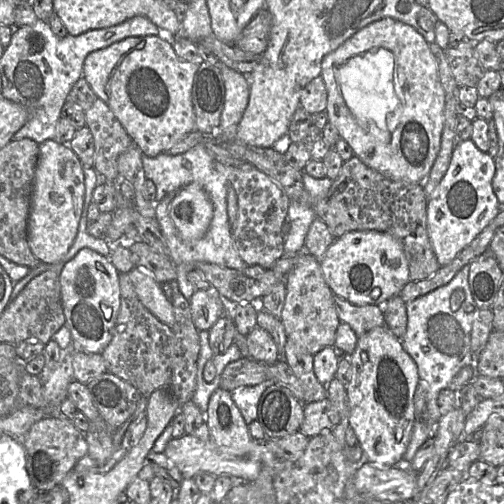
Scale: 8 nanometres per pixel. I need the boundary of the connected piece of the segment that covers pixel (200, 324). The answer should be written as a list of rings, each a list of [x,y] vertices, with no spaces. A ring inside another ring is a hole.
[[[213,287],[197,290],[189,299],[193,322],[199,331],[209,331],[225,315],[225,301]]]

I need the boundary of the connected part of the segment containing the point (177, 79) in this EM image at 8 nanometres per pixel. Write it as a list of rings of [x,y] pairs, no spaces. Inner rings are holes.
[[[166,34],[133,36],[106,48],[91,52],[83,64],[83,78],[98,99],[104,101],[122,124],[133,143],[147,157],[167,152],[173,145],[195,130],[192,87],[200,64],[177,56]]]

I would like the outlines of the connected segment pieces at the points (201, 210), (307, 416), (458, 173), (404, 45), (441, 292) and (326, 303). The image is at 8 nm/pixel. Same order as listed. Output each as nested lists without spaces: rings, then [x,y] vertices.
[[[191,183],[176,194],[169,206],[169,216],[182,239],[199,240],[209,229],[213,204],[200,184]]]
[[[329,398],[321,401],[304,403],[303,421],[299,431],[309,438],[323,430],[332,430],[340,422],[337,408]]]
[[[471,139],[455,145],[447,172],[427,200],[427,230],[437,261],[441,266],[449,264],[483,229],[497,216],[500,203],[492,189],[496,170],[495,160],[481,151]]]
[[[386,17],[357,31],[322,61],[320,75],[327,89],[325,114],[357,156],[392,180],[423,183],[440,149],[446,91],[429,43],[412,26]]]
[[[466,265],[446,285],[406,302],[407,328],[401,341],[417,365],[420,379],[428,383],[426,405],[431,398],[437,399],[440,390],[449,388],[458,372],[473,361],[471,329],[480,308],[471,294],[468,276]]]
[[[304,251],[299,254],[293,268],[285,275],[286,298],[281,312],[281,321],[287,337],[302,344],[315,355],[326,347],[334,347],[336,330],[341,323],[334,305],[333,292],[325,282],[317,259]]]

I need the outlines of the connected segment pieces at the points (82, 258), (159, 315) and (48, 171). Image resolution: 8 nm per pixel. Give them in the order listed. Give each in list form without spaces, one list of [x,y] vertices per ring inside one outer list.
[[[88,248],[81,249],[72,260],[64,265],[59,275],[62,305],[66,321],[65,325],[71,331],[75,350],[102,354],[109,345],[120,311],[119,275],[120,273],[113,265],[110,256],[105,257]]]
[[[143,267],[134,268],[129,274],[141,303],[158,320],[172,328],[175,324],[173,306],[166,297],[162,284]]]
[[[46,140],[39,144],[27,238],[32,253],[42,263],[57,264],[70,250],[78,235],[84,196],[83,164],[70,146],[56,140]]]

